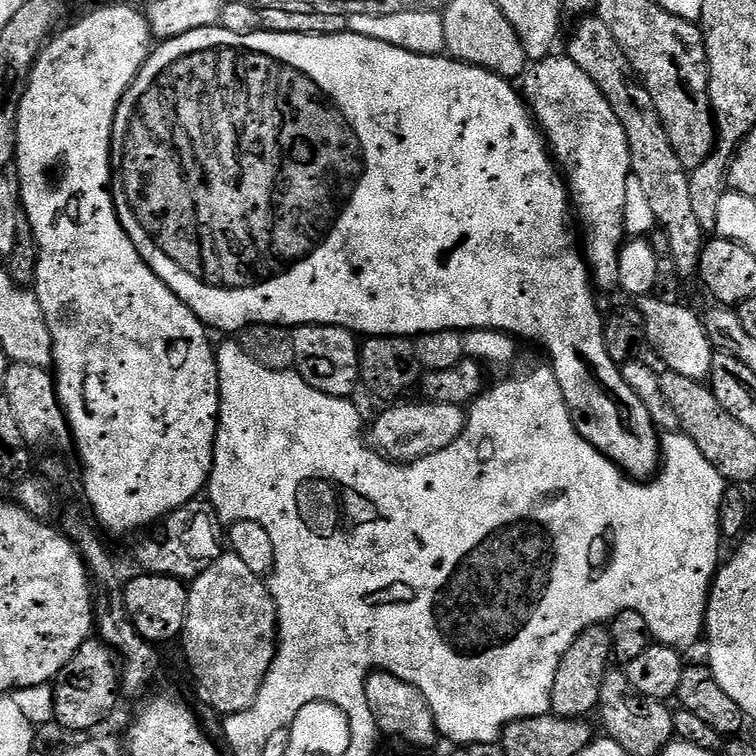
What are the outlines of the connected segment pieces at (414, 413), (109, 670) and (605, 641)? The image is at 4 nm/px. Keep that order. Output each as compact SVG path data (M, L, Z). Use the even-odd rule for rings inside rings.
M400 402L395 406L388 406L384 413L381 414L380 417L377 418L373 424L370 424L370 444L371 447L375 448L377 452L382 456L387 456L389 460L393 462L411 462L414 460L420 460L424 456L429 456L430 454L434 454L438 450L446 450L446 446L450 446L454 443L458 437L462 434L462 430L466 426L466 422L468 421L468 417L466 415L465 409L461 406L450 406L449 404L430 404L427 402L419 402L420 404L404 404L408 402Z
M89 638L58 673L52 693L57 725L60 723L68 732L84 732L80 734L99 729L96 727L115 710L116 699L122 696L122 669L116 653L103 640Z
M607 627L587 628L585 632L578 634L578 638L574 638L570 650L566 650L566 654L558 666L558 674L554 674L551 715L571 720L591 717L591 712L593 715L600 707L602 682L606 678L613 660L612 634Z

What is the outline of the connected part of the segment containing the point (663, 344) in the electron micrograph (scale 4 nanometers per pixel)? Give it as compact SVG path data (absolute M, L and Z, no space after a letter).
M656 294L643 297L638 304L646 322L647 347L656 351L657 358L664 363L663 367L667 371L682 374L682 378L707 381L714 349L704 329L703 319L680 304L671 304L670 301L659 300L658 297Z

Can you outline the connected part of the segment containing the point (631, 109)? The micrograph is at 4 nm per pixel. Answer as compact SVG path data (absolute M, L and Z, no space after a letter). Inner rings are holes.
M590 14L583 17L572 32L566 48L567 56L585 74L590 74L590 82L598 86L598 90L610 102L614 114L618 114L618 122L622 122L622 130L626 130L626 142L632 155L632 176L638 187L639 195L646 198L652 211L653 221L664 231L668 239L668 252L672 255L672 264L684 276L695 277L700 266L700 252L706 243L706 234L702 226L698 226L698 217L690 206L689 169L678 162L678 154L674 154L674 146L670 146L670 138L662 126L662 118L644 88L636 71L632 69L630 58L618 46L614 34L599 15Z

